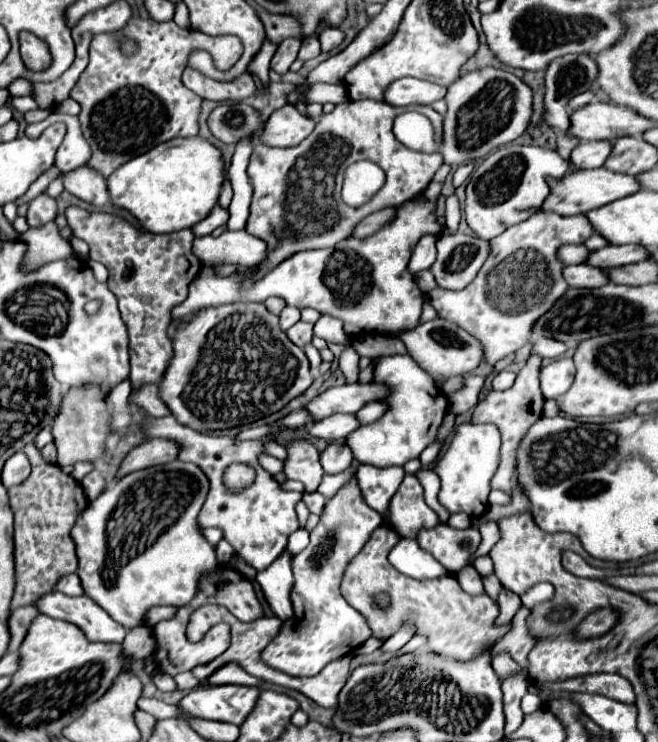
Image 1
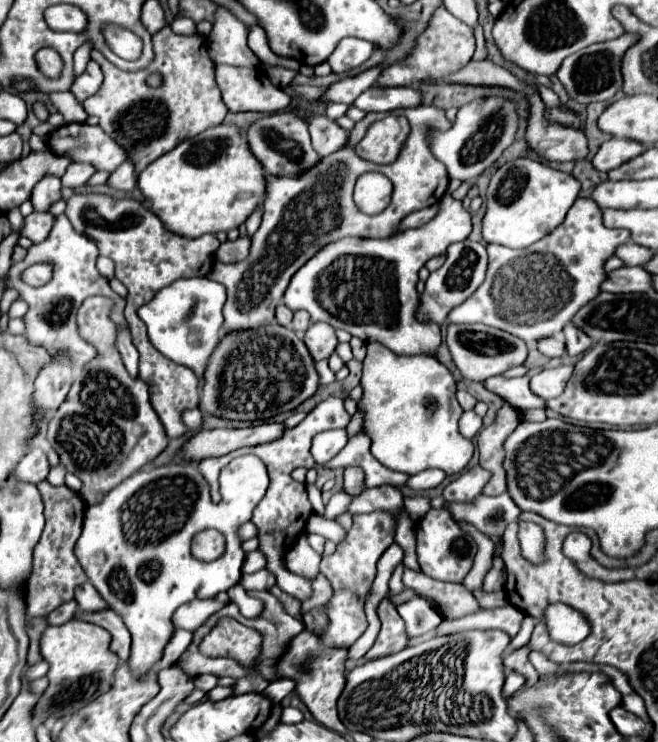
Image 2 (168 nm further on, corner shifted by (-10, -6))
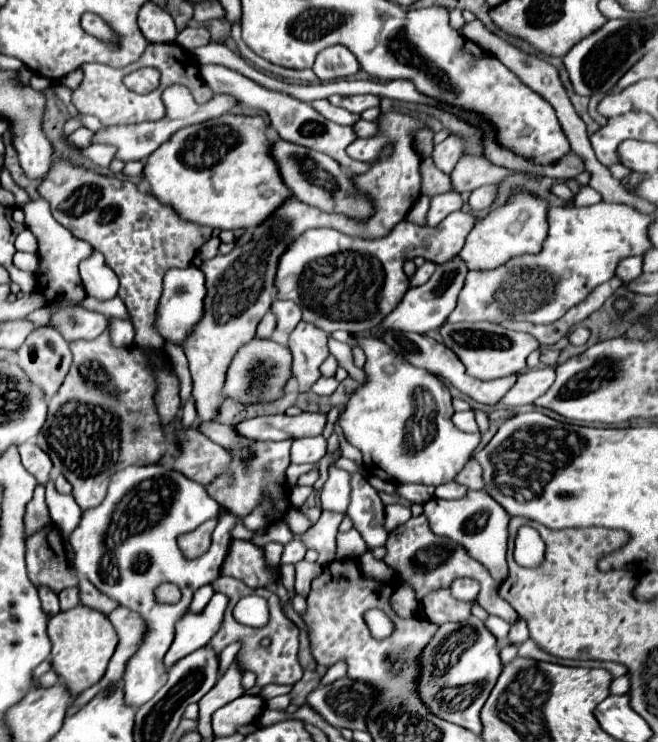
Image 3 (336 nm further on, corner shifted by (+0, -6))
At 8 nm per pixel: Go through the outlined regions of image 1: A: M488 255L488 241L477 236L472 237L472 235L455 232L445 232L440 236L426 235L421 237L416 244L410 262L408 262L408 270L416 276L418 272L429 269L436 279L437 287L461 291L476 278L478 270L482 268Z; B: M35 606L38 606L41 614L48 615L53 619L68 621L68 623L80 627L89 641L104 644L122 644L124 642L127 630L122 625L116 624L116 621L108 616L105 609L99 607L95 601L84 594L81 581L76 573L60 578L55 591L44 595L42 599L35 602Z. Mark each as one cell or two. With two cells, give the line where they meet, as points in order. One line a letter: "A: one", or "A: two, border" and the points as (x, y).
A: two, border (437, 236), (436, 257), (429, 266), (429, 269)
B: two, border (55, 591), (58, 590), (71, 596), (83, 594)

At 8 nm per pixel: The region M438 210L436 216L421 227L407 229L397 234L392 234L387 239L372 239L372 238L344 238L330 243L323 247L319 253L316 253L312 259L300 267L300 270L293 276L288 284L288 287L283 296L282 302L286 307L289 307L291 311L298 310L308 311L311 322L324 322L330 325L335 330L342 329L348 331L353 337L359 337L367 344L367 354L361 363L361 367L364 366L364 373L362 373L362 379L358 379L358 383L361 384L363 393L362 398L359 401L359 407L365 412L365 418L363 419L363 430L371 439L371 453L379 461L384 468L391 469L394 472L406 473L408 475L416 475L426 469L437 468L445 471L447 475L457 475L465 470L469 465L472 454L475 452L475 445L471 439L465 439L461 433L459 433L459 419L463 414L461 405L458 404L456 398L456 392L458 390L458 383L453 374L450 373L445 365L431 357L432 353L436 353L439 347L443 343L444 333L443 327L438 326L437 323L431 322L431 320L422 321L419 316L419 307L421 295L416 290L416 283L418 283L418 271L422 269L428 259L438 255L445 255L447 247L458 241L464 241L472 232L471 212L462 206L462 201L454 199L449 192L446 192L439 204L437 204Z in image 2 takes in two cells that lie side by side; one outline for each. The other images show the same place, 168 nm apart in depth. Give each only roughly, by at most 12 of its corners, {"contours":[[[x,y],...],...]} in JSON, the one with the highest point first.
{"contours":[[[449,192],[387,239],[326,245],[282,302],[409,356],[443,327],[419,316],[418,271],[473,227]],[[368,343],[359,407],[384,468],[457,475],[458,383],[431,355]]]}

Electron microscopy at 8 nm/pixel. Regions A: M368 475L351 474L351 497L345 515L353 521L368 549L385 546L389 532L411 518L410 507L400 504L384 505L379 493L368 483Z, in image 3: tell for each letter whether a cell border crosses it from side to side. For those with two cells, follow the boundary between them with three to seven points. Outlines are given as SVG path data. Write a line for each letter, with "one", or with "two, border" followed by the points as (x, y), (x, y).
A: two, border (385, 506), (384, 528), (388, 532)

